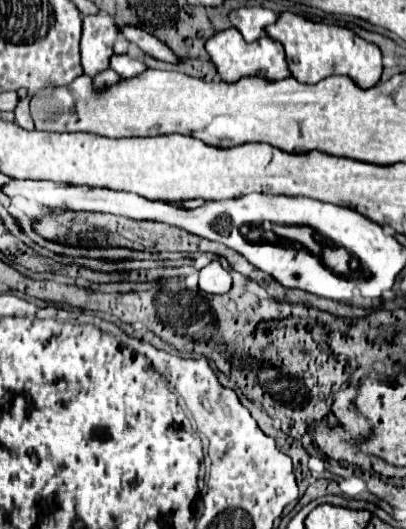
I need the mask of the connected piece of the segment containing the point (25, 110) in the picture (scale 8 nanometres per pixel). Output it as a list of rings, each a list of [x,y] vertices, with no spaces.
[[[25,105],[25,107],[19,107],[16,109],[16,123],[26,129],[26,130],[34,130],[34,122],[30,117],[29,105]]]

